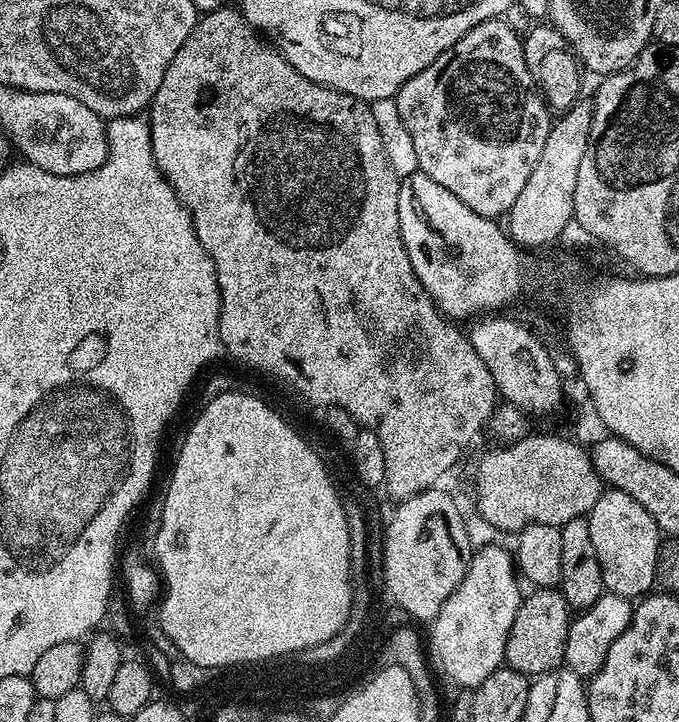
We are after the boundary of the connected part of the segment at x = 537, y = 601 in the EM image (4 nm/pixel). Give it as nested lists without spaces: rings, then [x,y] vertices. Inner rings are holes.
[[[559,587],[536,588],[532,593],[525,595],[518,606],[518,614],[514,614],[514,626],[510,626],[510,634],[506,638],[506,650],[504,651],[504,664],[507,667],[518,670],[523,676],[535,678],[552,672],[561,667],[564,662],[566,650],[566,634],[570,623],[570,609],[566,598],[560,593]]]

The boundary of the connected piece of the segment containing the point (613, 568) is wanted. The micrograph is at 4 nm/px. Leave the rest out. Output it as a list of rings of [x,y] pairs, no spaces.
[[[615,490],[601,491],[587,518],[590,539],[598,554],[598,566],[602,566],[605,589],[629,598],[640,598],[651,593],[656,583],[656,559],[662,543],[662,533],[656,527],[654,518],[650,518],[650,514],[646,514],[646,510],[642,510],[630,494]]]

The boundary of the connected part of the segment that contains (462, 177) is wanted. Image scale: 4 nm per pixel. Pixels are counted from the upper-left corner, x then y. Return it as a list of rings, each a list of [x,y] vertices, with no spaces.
[[[502,18],[487,20],[454,42],[426,70],[414,74],[396,93],[398,114],[410,130],[419,171],[425,172],[438,186],[446,186],[470,210],[483,216],[503,217],[514,206],[518,194],[526,186],[526,178],[534,171],[546,134],[550,134],[553,117],[532,81],[526,66],[521,33],[510,30]]]

